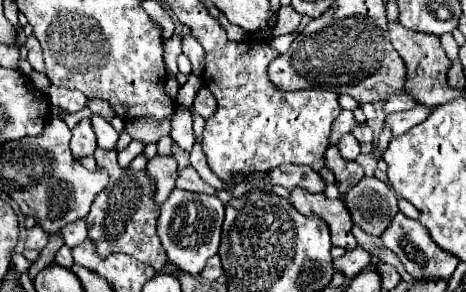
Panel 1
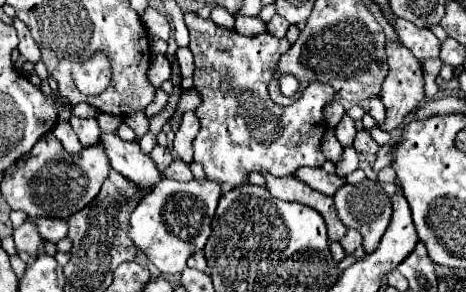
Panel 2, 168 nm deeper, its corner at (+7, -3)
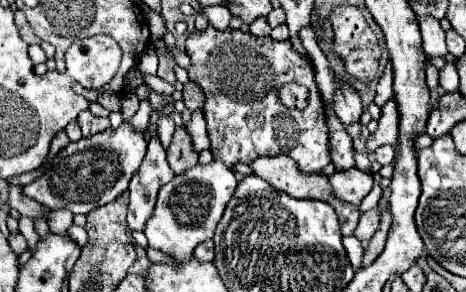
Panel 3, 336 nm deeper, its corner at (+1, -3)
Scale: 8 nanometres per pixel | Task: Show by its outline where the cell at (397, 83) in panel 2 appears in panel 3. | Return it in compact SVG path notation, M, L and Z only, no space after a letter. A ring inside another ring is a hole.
M391 99L383 105L379 127L375 133L369 135L365 147L367 151L375 151L381 145L397 145L397 137L399 137L399 115L397 115L397 105Z

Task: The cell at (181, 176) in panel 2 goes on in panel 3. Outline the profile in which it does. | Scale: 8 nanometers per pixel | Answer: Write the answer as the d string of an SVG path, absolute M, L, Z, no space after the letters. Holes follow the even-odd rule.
M185 109L181 113L183 125L175 129L173 139L171 139L171 147L167 147L167 161L177 175L197 163L197 153L191 147L191 135L187 135L187 123L191 121L191 115L193 115L191 109Z

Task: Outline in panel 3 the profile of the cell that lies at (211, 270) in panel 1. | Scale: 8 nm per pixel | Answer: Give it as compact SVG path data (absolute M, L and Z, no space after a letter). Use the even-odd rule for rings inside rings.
M207 239L195 247L195 257L199 261L213 261L213 239Z

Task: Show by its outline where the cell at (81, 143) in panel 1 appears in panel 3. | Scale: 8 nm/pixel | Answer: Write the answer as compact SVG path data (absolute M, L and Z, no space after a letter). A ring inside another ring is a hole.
M81 111L77 121L79 121L81 129L83 129L83 137L91 137L95 133L101 133L111 125L107 117L95 117L91 111Z

